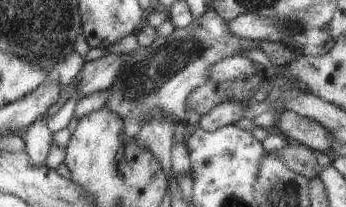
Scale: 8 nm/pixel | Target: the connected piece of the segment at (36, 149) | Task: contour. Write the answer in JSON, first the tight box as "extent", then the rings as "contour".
{"extent":[24,114,53,166],"contour":[[[45,114],[39,115],[27,127],[24,135],[24,142],[26,144],[25,151],[30,156],[32,165],[39,166],[45,162],[47,153],[52,143],[53,129],[47,124],[47,116]]]}

